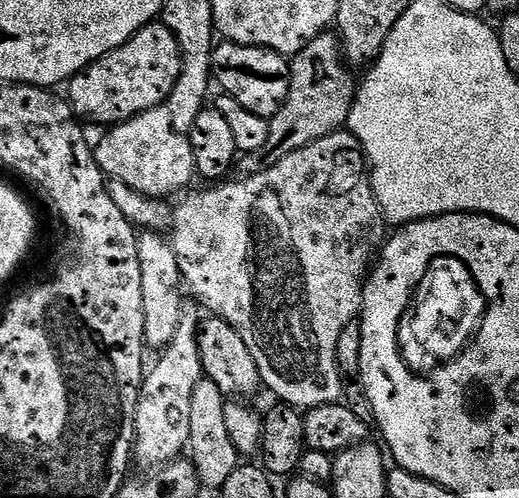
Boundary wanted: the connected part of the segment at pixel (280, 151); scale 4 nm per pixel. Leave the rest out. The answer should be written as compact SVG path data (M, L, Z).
M333 34L317 36L305 49L292 57L289 66L289 93L276 114L268 117L269 129L267 140L261 148L262 153L274 152L272 155L277 158L286 156L319 138L329 136L346 123L349 107L353 104L355 95L355 80L349 77L347 69L341 68L341 59L343 59L341 46L338 37Z

